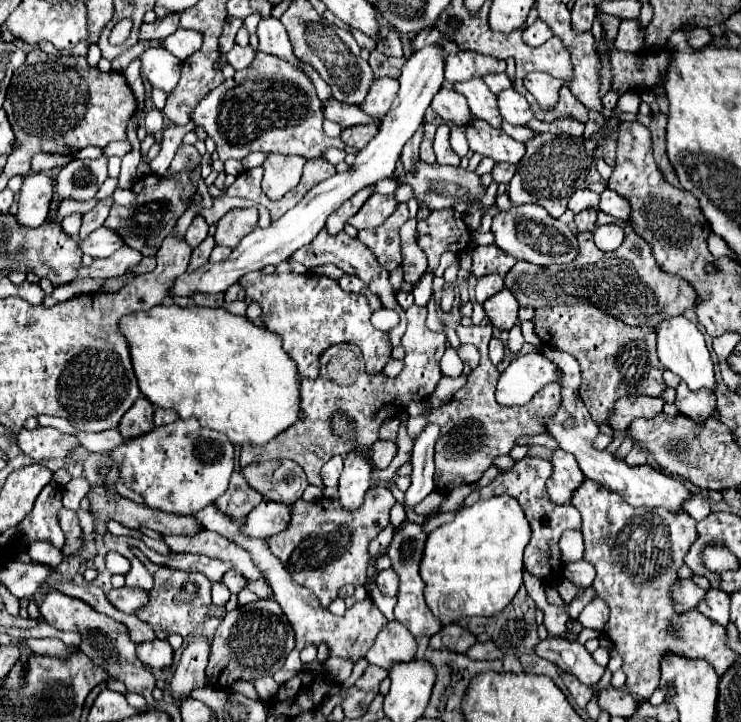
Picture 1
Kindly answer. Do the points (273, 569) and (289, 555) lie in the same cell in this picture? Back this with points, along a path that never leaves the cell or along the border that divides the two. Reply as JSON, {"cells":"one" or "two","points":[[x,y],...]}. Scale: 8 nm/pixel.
{"cells":"two","points":[[265,540],[266,545],[275,555],[275,558],[280,559],[286,571],[292,576],[292,579],[299,584]]}

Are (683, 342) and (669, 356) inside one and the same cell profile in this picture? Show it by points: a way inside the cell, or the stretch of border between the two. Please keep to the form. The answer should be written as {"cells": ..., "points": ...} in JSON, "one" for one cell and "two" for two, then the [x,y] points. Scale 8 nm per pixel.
{"cells":"one","points":[[680,353]]}

